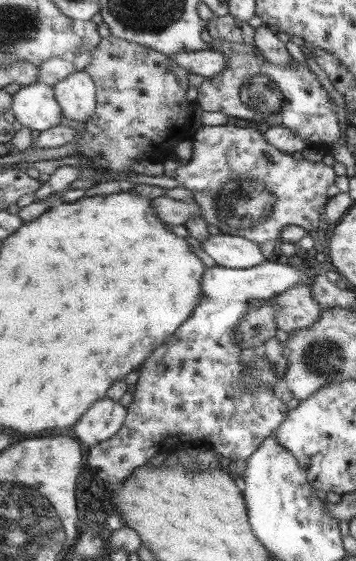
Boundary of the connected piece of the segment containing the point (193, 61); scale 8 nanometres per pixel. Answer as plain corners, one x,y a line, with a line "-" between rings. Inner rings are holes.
186,51
171,56
180,66
185,67
191,73
201,75
204,78
217,76
223,69
227,68
227,57
222,51

